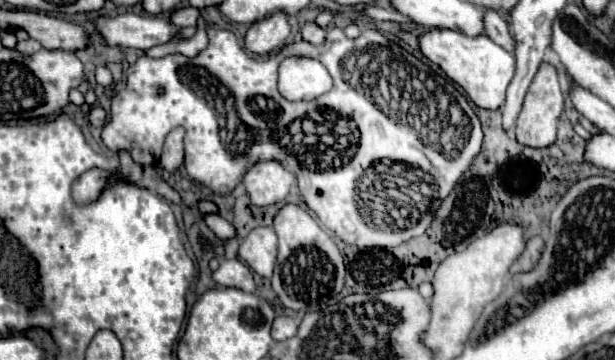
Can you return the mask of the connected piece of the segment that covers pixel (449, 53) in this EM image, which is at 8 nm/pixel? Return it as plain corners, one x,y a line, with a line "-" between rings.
431,28
419,34
419,46
425,58
435,62
453,82
457,82
467,96
485,110
497,110
505,102
505,90
515,76
515,56
493,44
489,36
465,36
457,30
447,28

